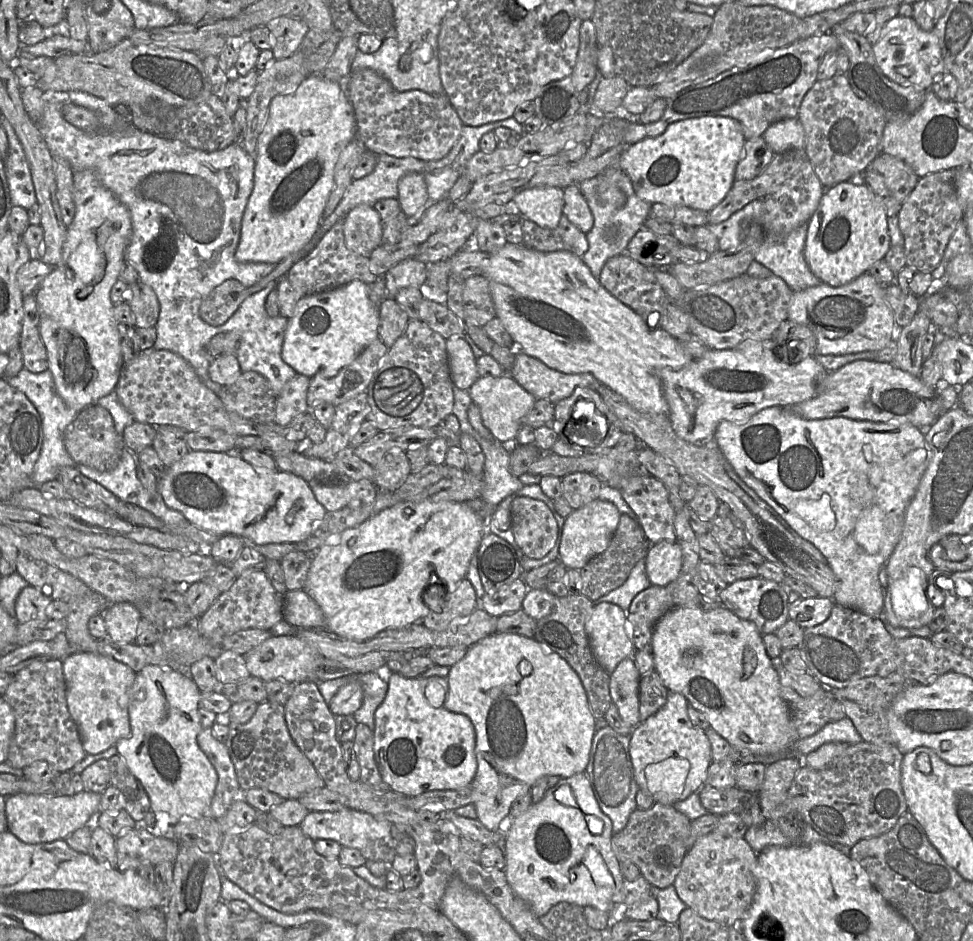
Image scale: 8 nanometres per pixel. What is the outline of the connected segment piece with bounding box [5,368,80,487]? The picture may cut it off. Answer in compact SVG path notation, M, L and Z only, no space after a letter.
M23 368L16 376L5 379L12 387L22 392L29 399L39 412L42 420L43 443L31 476L31 485L39 487L45 482L56 480L62 467L76 466L65 448L64 434L80 411L66 404L61 398L50 369L41 373L32 373Z

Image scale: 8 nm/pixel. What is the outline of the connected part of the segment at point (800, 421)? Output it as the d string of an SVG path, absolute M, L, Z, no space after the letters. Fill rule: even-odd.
M768 407L759 411L744 423L734 423L727 420L721 421L716 428L713 440L741 480L751 487L761 499L767 502L792 529L802 538L811 542L827 558L828 565L836 577L836 589L833 596L834 602L869 617L882 619L884 588L879 582L879 572L881 568L885 567L886 562L900 539L906 508L914 497L921 478L929 464L924 460L920 463L914 463L911 457L918 450L918 447L926 451L926 457L929 457L929 462L932 457L932 451L926 442L924 430L910 423L872 422L846 417L807 420L791 411L790 407ZM866 444L871 445L873 448L873 460L871 462L865 460L863 455L863 447ZM871 464L877 464L882 469L882 479L876 488L872 488L868 482L868 471Z

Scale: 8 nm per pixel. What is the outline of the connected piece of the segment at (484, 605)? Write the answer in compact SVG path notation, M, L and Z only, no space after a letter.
M522 578L505 585L495 594L486 594L479 600L478 608L499 617L522 609L522 603L529 587Z

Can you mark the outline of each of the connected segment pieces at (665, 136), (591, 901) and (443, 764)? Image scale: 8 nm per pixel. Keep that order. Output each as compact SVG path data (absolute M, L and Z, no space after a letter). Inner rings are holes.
M704 116L671 123L663 134L628 146L619 156L620 169L630 178L636 195L651 204L682 205L711 211L728 194L735 182L735 170L746 139L740 123L729 117Z
M584 772L561 778L548 789L541 801L532 803L519 816L511 818L503 833L502 848L505 855L504 872L513 892L524 900L539 918L559 902L581 907L592 906L602 911L614 912L613 896L624 881L620 862L612 848L612 821L602 812ZM586 817L595 817L603 824L603 832L593 835L586 824Z
M390 673L388 691L374 714L374 756L389 790L417 796L432 790L457 790L470 785L477 771L475 729L464 714L444 707L447 677L406 678Z

